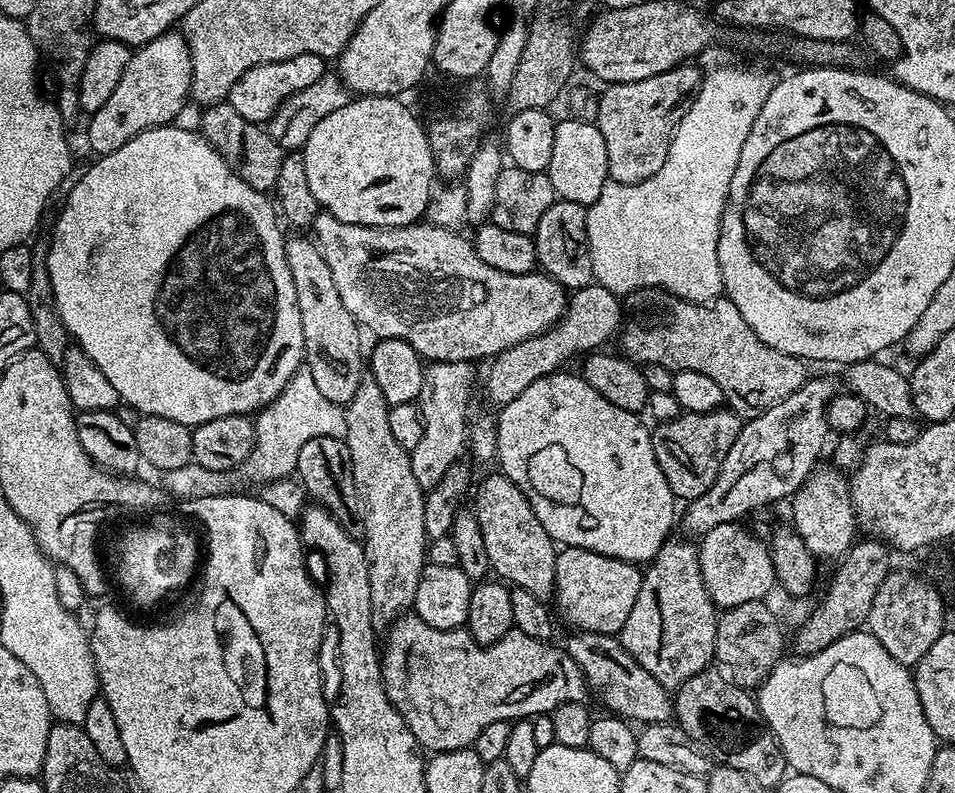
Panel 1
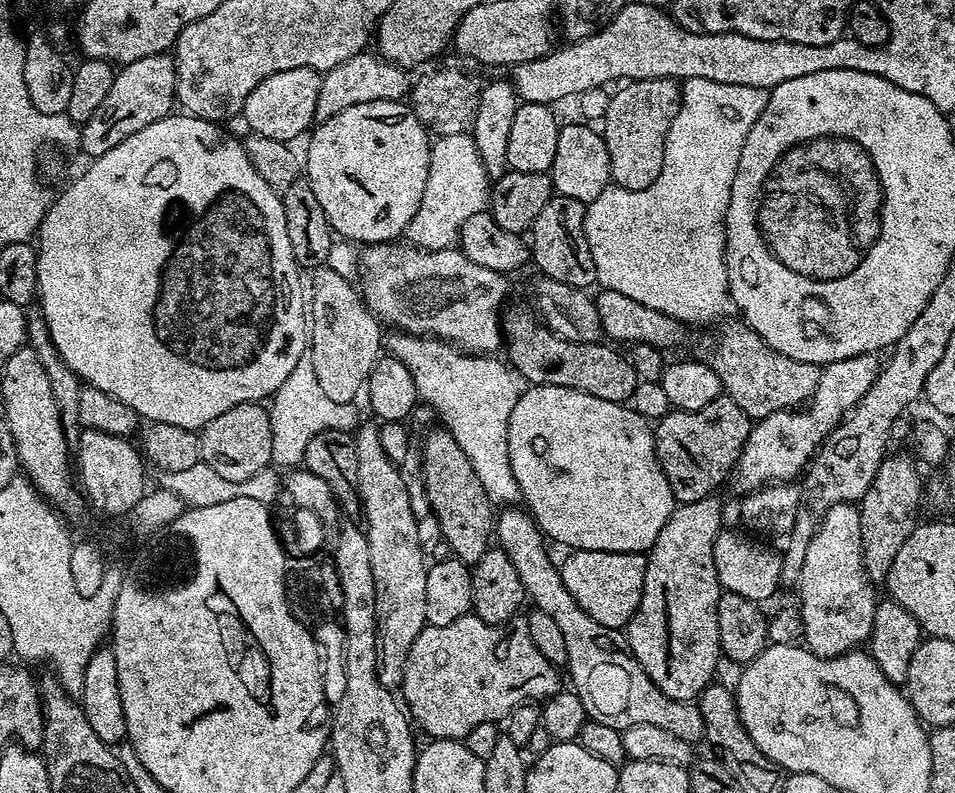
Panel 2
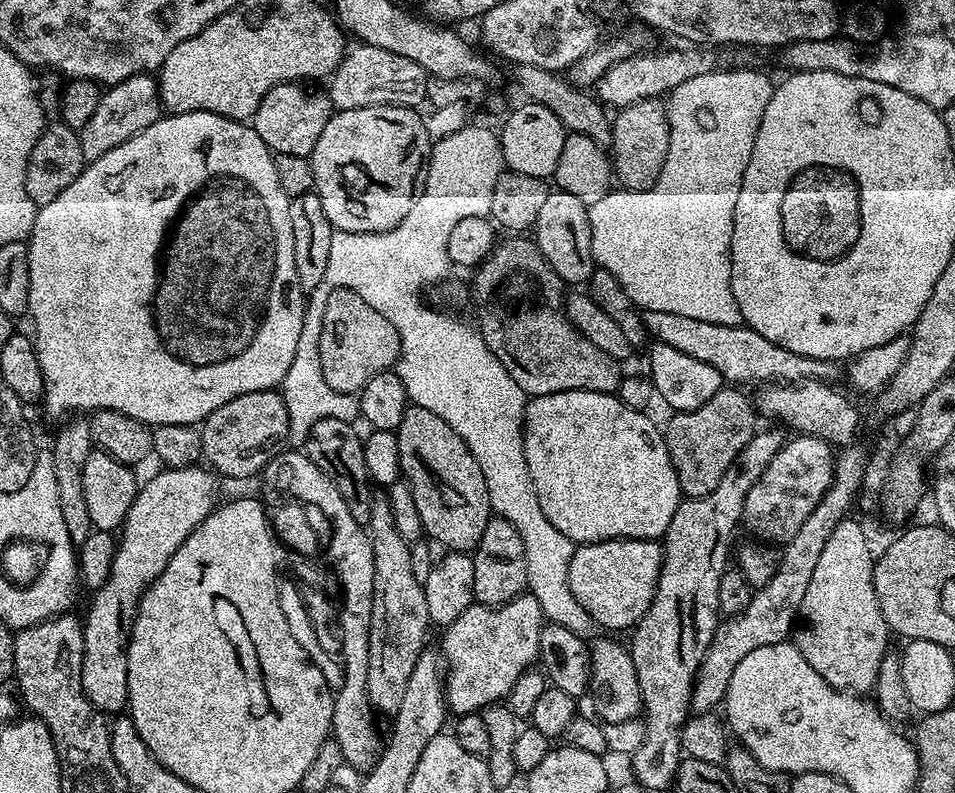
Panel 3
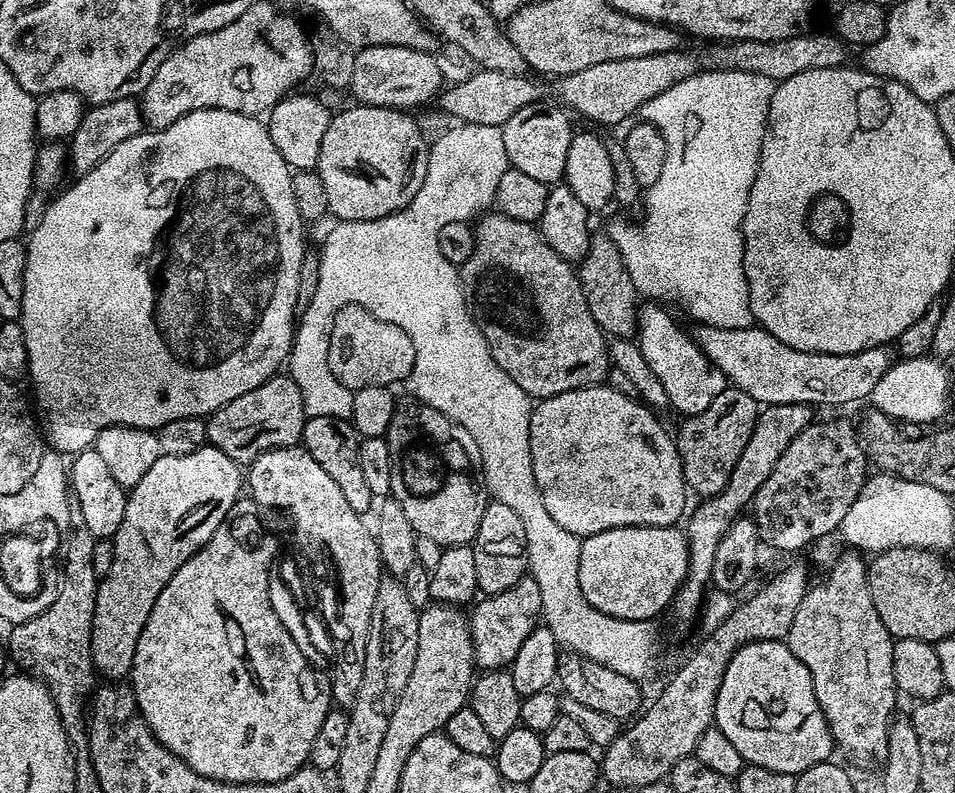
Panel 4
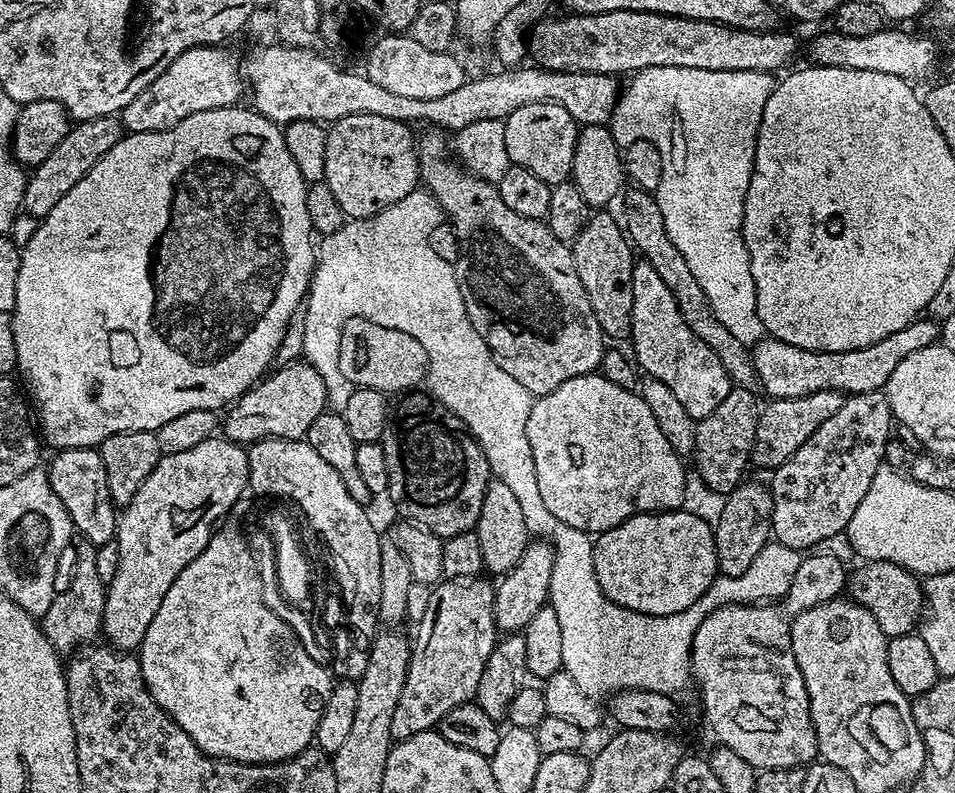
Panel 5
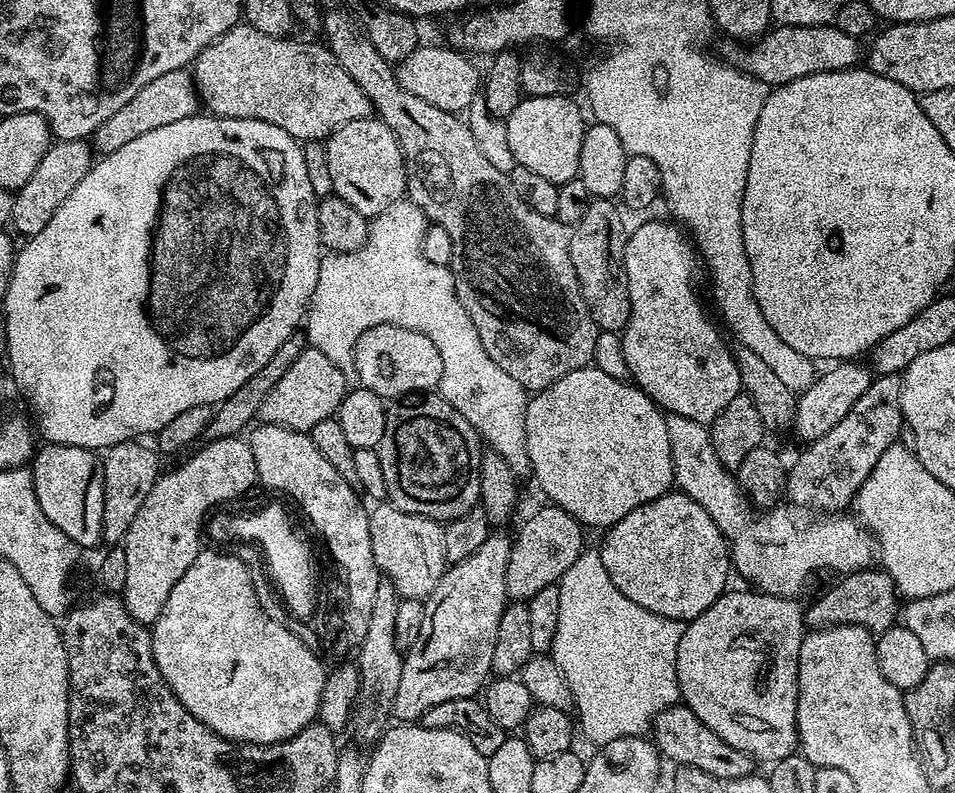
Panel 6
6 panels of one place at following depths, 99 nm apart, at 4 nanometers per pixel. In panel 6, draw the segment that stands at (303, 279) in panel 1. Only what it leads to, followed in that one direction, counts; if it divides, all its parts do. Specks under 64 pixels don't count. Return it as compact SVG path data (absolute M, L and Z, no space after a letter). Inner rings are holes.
M397 324L370 326L352 350L354 376L363 387L385 398L424 394L435 389L442 378L442 354L426 334Z

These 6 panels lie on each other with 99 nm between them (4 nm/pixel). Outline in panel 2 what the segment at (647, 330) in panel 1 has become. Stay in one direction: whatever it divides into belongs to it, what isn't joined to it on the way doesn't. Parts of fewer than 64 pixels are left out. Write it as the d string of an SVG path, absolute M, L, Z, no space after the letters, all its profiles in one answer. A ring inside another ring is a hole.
M729 319L724 326L712 340L710 363L714 374L718 374L723 391L738 402L738 406L742 406L748 417L753 421L761 420L775 412L795 409L811 400L818 386L821 365L786 358L786 354L762 342L759 334L739 319Z

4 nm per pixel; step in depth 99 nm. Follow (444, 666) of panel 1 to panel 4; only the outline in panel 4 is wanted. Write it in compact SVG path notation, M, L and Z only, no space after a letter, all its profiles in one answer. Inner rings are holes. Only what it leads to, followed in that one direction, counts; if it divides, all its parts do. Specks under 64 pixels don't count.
M525 574L510 590L502 590L497 596L477 599L471 609L473 612L470 612L477 665L484 670L507 669L521 649L522 642L541 623L541 606L542 594L538 590L538 582L534 582L530 574Z

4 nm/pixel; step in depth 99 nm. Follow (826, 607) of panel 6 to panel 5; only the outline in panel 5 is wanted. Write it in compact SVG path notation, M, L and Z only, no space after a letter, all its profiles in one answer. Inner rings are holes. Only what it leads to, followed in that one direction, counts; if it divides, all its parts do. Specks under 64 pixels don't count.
M870 560L859 565L857 572L849 575L846 592L856 603L861 604L870 614L874 614L874 622L882 626L889 638L907 636L921 622L924 606L924 590L921 581L910 570L885 560Z

